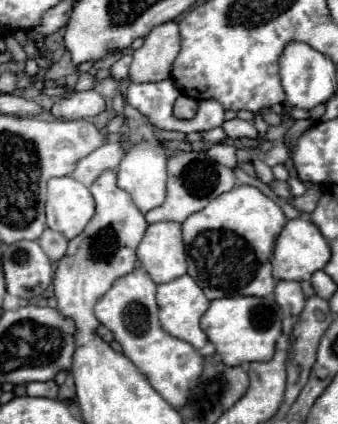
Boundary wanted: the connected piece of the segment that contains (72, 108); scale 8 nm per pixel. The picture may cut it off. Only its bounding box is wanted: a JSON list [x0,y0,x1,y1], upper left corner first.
[51,90,105,120]

